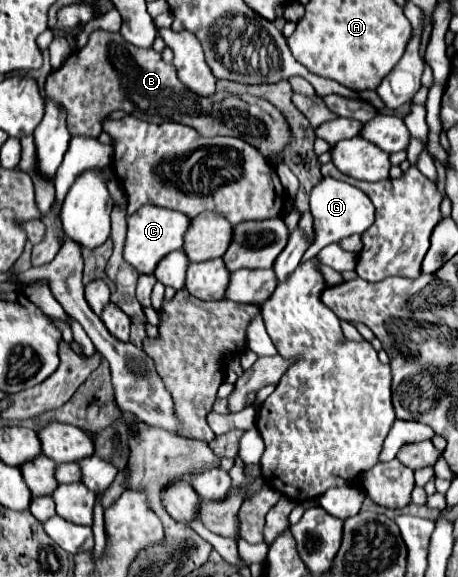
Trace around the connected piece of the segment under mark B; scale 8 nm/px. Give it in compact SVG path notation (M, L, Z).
M94 31L84 49L74 51L60 69L54 69L48 75L46 95L66 111L66 125L72 137L98 137L102 133L100 123L108 113L122 109L124 113L148 123L174 121L194 127L204 137L230 135L244 139L262 151L264 157L282 153L290 141L290 127L272 103L252 95L196 95L180 83L172 63L164 63L154 49L144 51L140 47L132 47L132 43L124 41L120 33L114 33L112 45L112 33Z

